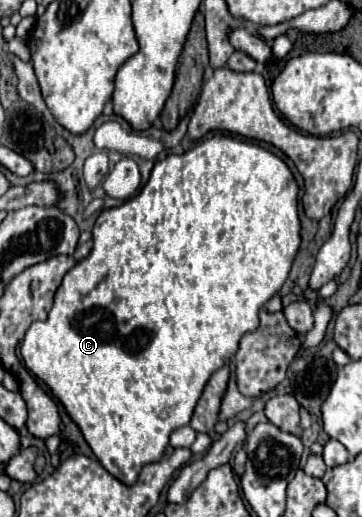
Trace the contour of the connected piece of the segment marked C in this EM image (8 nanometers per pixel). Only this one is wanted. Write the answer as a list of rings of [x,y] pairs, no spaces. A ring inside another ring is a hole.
[[[213,135],[181,155],[167,155],[163,161],[155,163],[149,181],[137,195],[133,195],[119,207],[105,209],[97,217],[95,227],[93,227],[91,255],[85,257],[83,261],[79,261],[65,275],[65,279],[55,295],[55,305],[49,311],[47,321],[33,323],[29,327],[29,331],[25,333],[25,339],[21,343],[21,357],[23,357],[25,367],[35,377],[39,377],[41,381],[45,381],[51,387],[51,391],[65,405],[71,419],[79,425],[79,429],[81,429],[85,441],[89,443],[89,447],[93,449],[95,457],[123,485],[133,485],[137,481],[143,465],[155,463],[163,457],[165,447],[169,445],[169,435],[175,429],[189,423],[195,403],[197,403],[197,397],[201,397],[201,389],[205,387],[205,381],[211,377],[213,371],[221,369],[221,365],[225,365],[235,355],[235,351],[239,349],[239,339],[245,333],[255,331],[259,327],[259,309],[275,293],[279,293],[279,289],[287,281],[291,263],[293,263],[295,253],[301,245],[301,235],[299,235],[301,221],[299,221],[299,213],[297,213],[297,197],[299,197],[299,185],[297,185],[291,169],[287,167],[287,163],[255,143],[239,141],[239,139],[225,137],[225,135]],[[91,291],[95,291],[95,295],[89,301]],[[117,303],[119,305],[123,303],[129,309],[127,315],[119,317],[119,323],[113,321]]]

